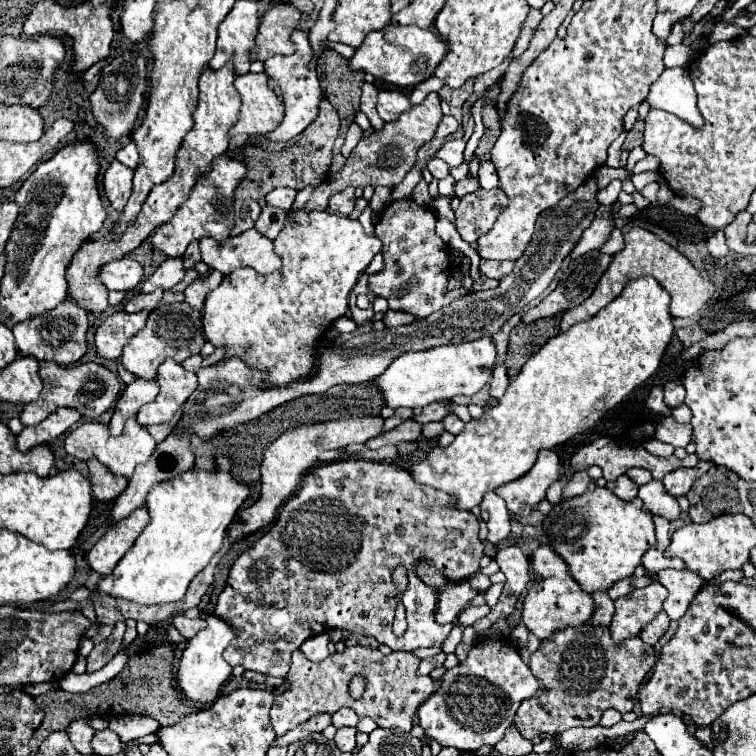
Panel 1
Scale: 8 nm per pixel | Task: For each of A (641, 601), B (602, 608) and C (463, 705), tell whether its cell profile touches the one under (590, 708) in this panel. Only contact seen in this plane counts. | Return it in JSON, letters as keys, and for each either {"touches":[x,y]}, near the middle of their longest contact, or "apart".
{"A":{"touches":[619,641]},"B":{"touches":[598,625]},"C":{"touches":[531,696]}}

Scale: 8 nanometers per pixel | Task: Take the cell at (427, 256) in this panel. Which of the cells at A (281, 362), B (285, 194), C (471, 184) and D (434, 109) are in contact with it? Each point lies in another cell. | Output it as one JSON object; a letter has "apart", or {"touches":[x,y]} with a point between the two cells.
{"A":{"touches":[380,242]},"B":"apart","C":"apart","D":{"touches":[401,198]}}

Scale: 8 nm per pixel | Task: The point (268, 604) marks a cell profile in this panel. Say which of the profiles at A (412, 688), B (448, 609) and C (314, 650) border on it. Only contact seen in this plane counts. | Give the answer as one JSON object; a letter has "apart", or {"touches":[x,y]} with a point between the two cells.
{"A":{"touches":[291,662]},"B":{"touches":[435,608]},"C":{"touches":[312,636]}}

